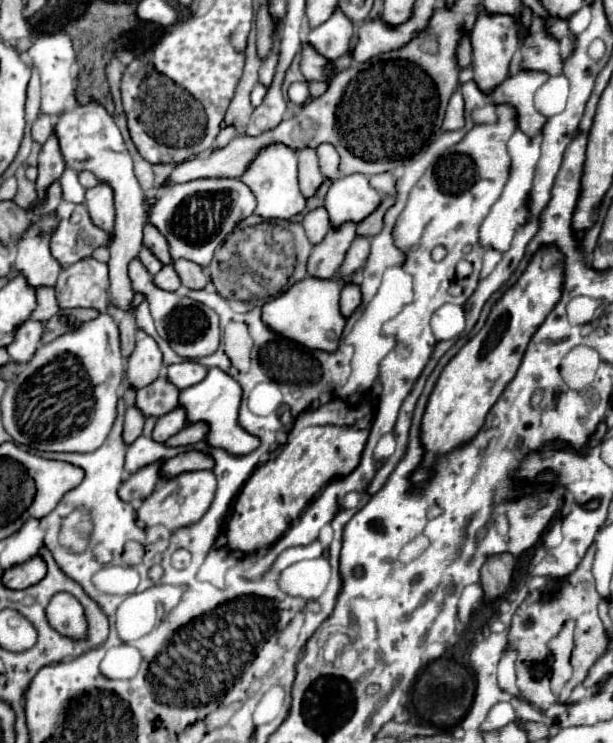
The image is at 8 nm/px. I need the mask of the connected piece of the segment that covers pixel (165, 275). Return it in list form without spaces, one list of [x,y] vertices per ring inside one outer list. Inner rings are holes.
[[[165,265],[155,277],[153,277],[153,283],[159,287],[159,289],[165,289],[165,291],[177,291],[181,287],[181,281],[175,273],[175,269],[171,265]]]

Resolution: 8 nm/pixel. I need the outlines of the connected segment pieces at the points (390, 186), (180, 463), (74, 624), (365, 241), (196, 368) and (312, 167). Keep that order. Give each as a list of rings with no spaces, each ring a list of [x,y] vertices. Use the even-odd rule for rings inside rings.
[[[379,173],[379,175],[371,175],[369,183],[381,193],[381,195],[395,195],[395,179],[391,177],[391,173]]]
[[[187,451],[187,453],[181,453],[173,459],[169,459],[161,471],[165,475],[179,475],[185,471],[199,471],[199,469],[213,469],[213,467],[215,467],[215,461],[209,453]]]
[[[57,593],[47,605],[47,619],[53,629],[67,637],[83,637],[87,631],[81,603],[69,593]]]
[[[355,237],[351,247],[347,249],[341,271],[347,275],[353,275],[367,261],[367,253],[369,253],[369,237]]]
[[[183,361],[167,367],[167,377],[177,389],[187,389],[199,381],[203,381],[207,375],[207,367],[203,367],[197,361]]]
[[[299,149],[299,187],[305,199],[315,195],[319,185],[323,183],[323,175],[319,171],[315,149]]]

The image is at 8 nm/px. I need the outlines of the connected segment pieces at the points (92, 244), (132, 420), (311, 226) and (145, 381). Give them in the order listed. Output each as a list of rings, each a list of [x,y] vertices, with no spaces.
[[[81,203],[69,219],[59,221],[55,237],[51,237],[51,253],[65,267],[91,255],[107,239],[109,235],[91,221],[87,207]]]
[[[133,405],[133,407],[127,407],[127,415],[125,415],[125,427],[123,427],[123,437],[127,443],[133,443],[141,431],[143,431],[143,425],[145,425],[145,415]]]
[[[317,207],[313,211],[309,211],[305,217],[303,217],[303,227],[305,227],[305,233],[309,237],[309,241],[313,245],[317,245],[325,235],[327,235],[327,229],[329,229],[329,215],[327,215],[327,209],[325,207]]]
[[[143,337],[137,341],[135,351],[129,357],[127,377],[133,389],[141,389],[159,377],[163,371],[163,353],[153,337]]]

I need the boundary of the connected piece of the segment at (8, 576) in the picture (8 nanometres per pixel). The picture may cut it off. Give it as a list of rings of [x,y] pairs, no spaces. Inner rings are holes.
[[[37,555],[21,565],[15,565],[3,573],[3,585],[9,589],[25,589],[29,585],[39,583],[47,575],[45,561]]]

